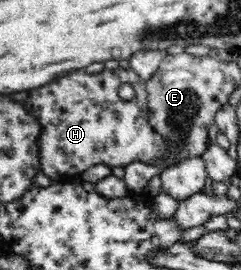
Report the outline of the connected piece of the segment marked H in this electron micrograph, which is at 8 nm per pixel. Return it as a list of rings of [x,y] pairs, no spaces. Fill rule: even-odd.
[[[104,69],[100,74],[66,74],[56,78],[54,82],[36,88],[29,92],[29,98],[24,103],[28,110],[35,115],[41,126],[39,138],[39,157],[41,172],[52,178],[55,182],[70,180],[80,177],[85,170],[105,164],[106,166],[123,167],[130,162],[140,161],[152,165],[154,160],[160,156],[166,156],[168,143],[160,139],[160,135],[154,133],[154,129],[148,122],[148,101],[146,92],[146,81],[143,81],[134,70],[117,69],[110,71]],[[120,84],[132,84],[135,96],[132,100],[124,101],[118,97],[118,86]]]

